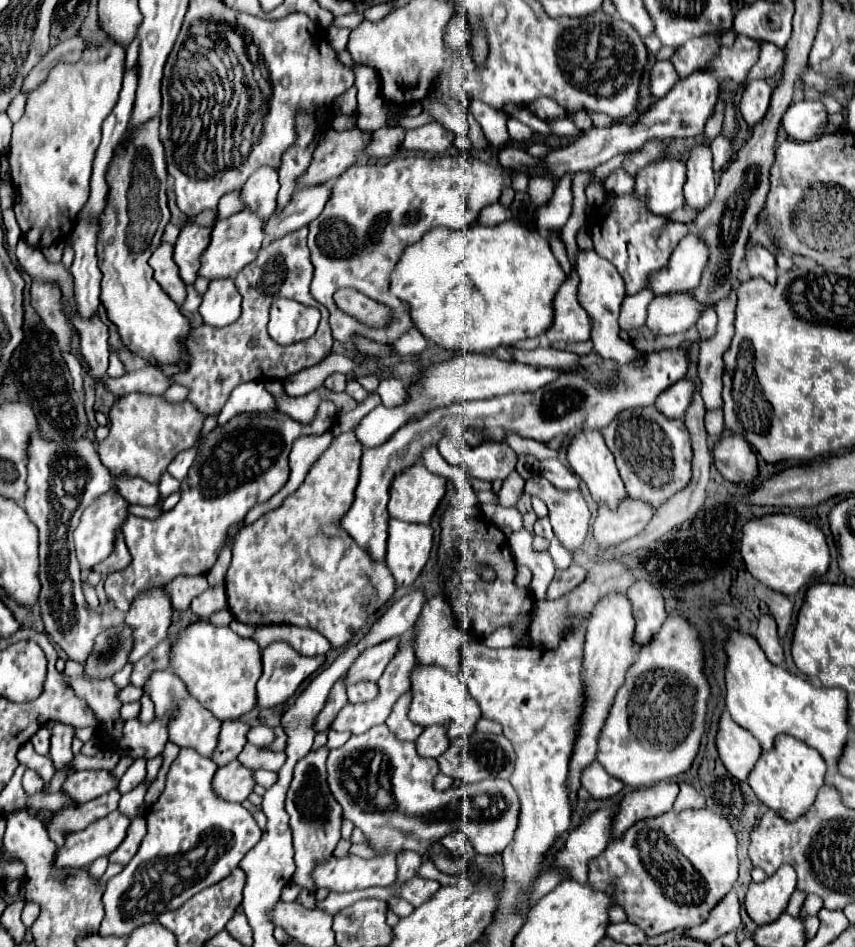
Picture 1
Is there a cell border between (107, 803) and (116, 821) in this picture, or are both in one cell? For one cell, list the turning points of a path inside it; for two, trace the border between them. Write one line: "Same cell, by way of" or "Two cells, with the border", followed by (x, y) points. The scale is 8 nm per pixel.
Two cells, with the border (58, 849), (64, 846), (67, 834), (85, 829), (95, 820), (104, 818), (107, 814), (118, 809)

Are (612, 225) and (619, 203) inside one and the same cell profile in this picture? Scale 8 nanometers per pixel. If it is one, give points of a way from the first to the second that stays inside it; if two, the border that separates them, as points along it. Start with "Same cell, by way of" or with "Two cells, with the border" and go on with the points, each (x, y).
Same cell, by way of (611, 223)

